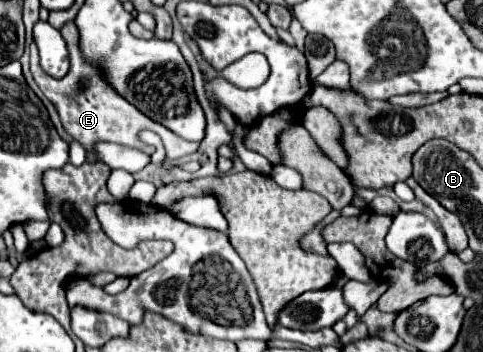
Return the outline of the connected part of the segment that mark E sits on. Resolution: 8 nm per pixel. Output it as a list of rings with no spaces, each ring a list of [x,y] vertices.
[[[75,21],[65,23],[61,27],[61,35],[63,35],[63,39],[65,39],[65,43],[69,47],[69,55],[71,55],[71,69],[69,69],[69,73],[63,79],[55,79],[55,77],[47,75],[41,69],[41,65],[39,65],[39,55],[37,55],[35,47],[31,49],[31,73],[33,73],[33,79],[39,85],[39,89],[45,93],[45,97],[57,107],[59,117],[63,121],[63,127],[67,129],[67,133],[75,141],[79,141],[85,149],[91,149],[97,141],[123,143],[123,145],[131,145],[131,147],[137,147],[137,149],[153,155],[155,147],[145,145],[139,139],[139,133],[143,129],[149,129],[149,131],[155,131],[161,137],[165,149],[167,149],[167,157],[169,159],[179,159],[179,157],[191,155],[191,153],[195,153],[199,149],[199,143],[185,141],[179,135],[175,135],[173,131],[169,131],[167,127],[163,127],[161,123],[157,123],[153,119],[147,119],[147,115],[143,115],[127,99],[123,99],[109,85],[109,81],[97,81],[97,67],[87,63],[83,53],[81,53],[81,49],[79,49],[79,31],[77,31]]]

